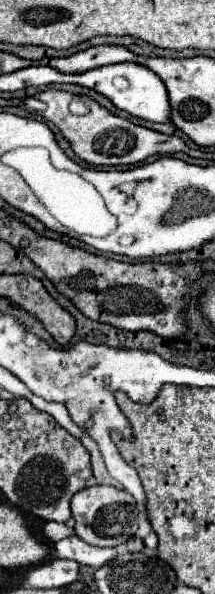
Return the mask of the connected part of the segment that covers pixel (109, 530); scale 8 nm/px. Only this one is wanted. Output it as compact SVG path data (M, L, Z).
M91 486L77 492L71 500L71 510L75 518L75 532L81 540L93 546L119 546L135 536L139 526L139 510L129 492L117 490L113 486Z

